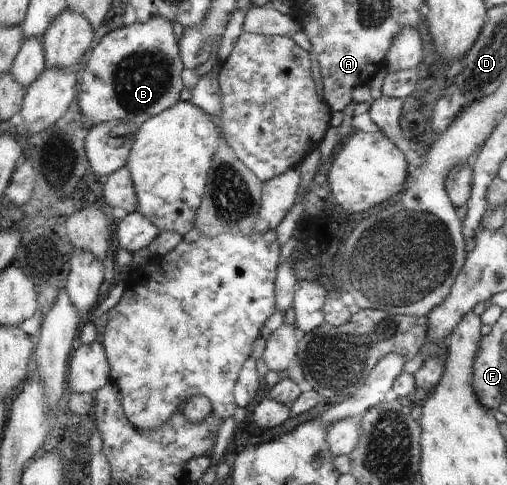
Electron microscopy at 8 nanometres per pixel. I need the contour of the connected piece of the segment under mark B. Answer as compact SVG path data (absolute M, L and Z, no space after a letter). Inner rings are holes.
M154 16L146 22L137 20L131 26L121 26L104 35L91 50L90 58L82 76L79 98L79 110L83 116L92 120L94 125L110 121L134 123L141 127L144 122L158 116L180 102L180 92L184 90L180 41L174 38L173 24L164 16Z

